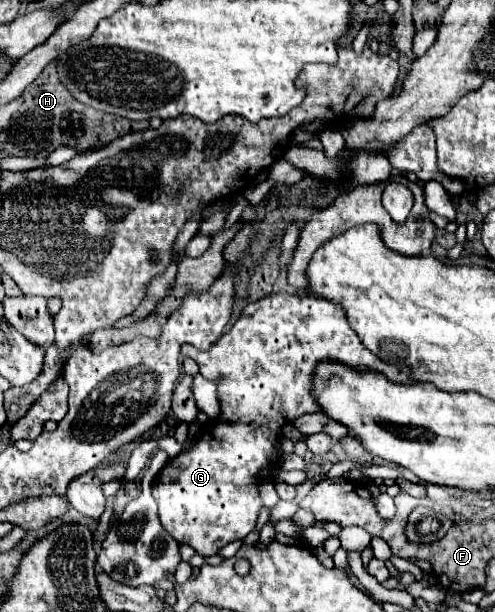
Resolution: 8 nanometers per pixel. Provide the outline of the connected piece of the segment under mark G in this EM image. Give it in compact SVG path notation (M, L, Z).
M273 292L257 302L247 304L233 328L227 330L209 350L197 350L195 346L183 344L181 354L193 358L199 364L199 374L203 378L215 380L217 376L223 376L217 386L221 412L215 420L211 420L211 424L205 422L201 426L201 434L193 438L189 450L181 452L165 464L165 468L157 476L157 482L167 480L167 492L155 486L153 496L159 504L159 520L163 528L181 544L189 544L197 554L205 558L219 554L225 544L243 540L249 532L255 530L257 514L263 506L257 484L267 480L265 474L271 474L275 466L281 466L281 428L285 424L291 424L305 412L321 412L319 402L311 394L315 370L321 362L333 360L351 368L377 370L395 384L413 382L409 366L389 364L375 356L367 346L363 346L361 338L349 326L345 310L339 304L289 292Z

